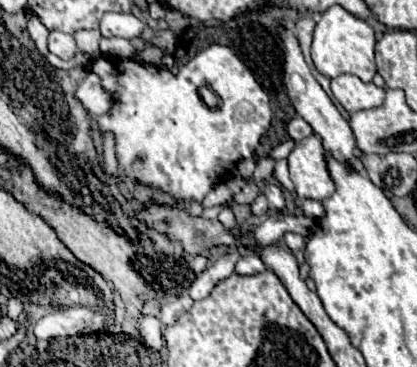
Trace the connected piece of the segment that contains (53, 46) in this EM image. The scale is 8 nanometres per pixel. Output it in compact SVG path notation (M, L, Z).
M51 32L49 36L49 50L53 54L57 54L61 60L71 60L79 50L75 46L75 40L71 34L65 34L65 32Z

